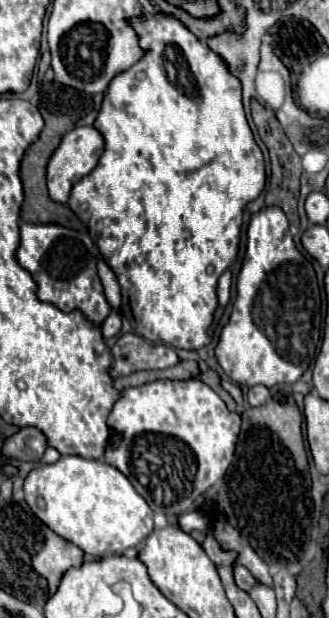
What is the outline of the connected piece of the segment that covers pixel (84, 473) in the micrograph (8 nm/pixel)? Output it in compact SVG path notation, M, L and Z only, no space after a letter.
M60 456L54 464L40 464L34 468L26 482L24 492L28 494L30 510L58 536L76 544L86 554L122 554L128 548L136 548L154 530L154 512L148 502L134 490L130 480L114 466L104 460L86 460L80 456Z

